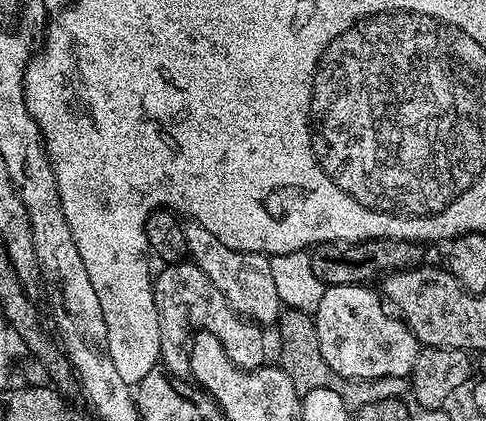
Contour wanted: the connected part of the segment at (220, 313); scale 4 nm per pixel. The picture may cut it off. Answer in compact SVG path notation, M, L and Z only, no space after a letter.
M183 261L181 263L167 263L161 268L158 280L152 283L152 286L158 296L156 302L160 308L162 317L162 358L165 370L171 373L181 372L184 367L184 347L187 342L186 327L182 323L174 323L181 317L182 311L190 310L194 315L203 315L207 319L209 330L220 341L220 345L228 353L230 360L238 367L253 369L263 366L266 359L266 339L262 336L263 328L254 320L245 317L239 317L225 305L219 305L215 309L210 304L210 295L214 291L214 286L209 277L203 273L202 269L192 261Z

